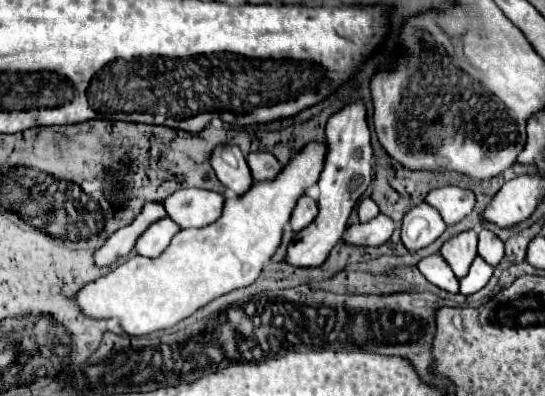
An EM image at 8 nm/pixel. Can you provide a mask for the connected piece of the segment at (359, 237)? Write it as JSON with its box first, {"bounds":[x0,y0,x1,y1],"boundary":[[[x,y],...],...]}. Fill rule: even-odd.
{"bounds":[343,215,395,247],"boundary":[[[379,215],[367,223],[349,225],[343,241],[347,245],[355,245],[355,247],[361,247],[361,245],[363,247],[379,247],[391,237],[393,229],[395,229],[395,223],[389,217]]]}

